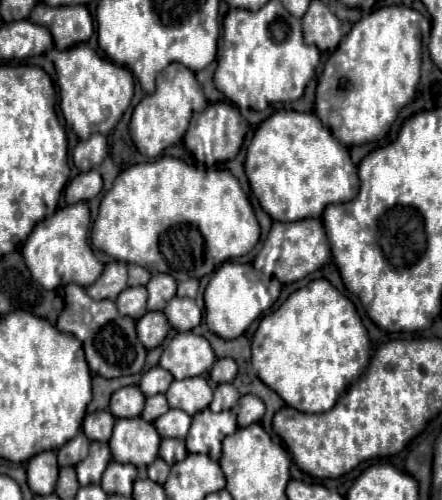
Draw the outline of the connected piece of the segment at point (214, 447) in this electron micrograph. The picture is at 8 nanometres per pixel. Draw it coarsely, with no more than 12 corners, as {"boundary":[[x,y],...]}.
{"boundary":[[231,410],[193,416],[187,450],[219,460],[223,438],[237,430]]}

